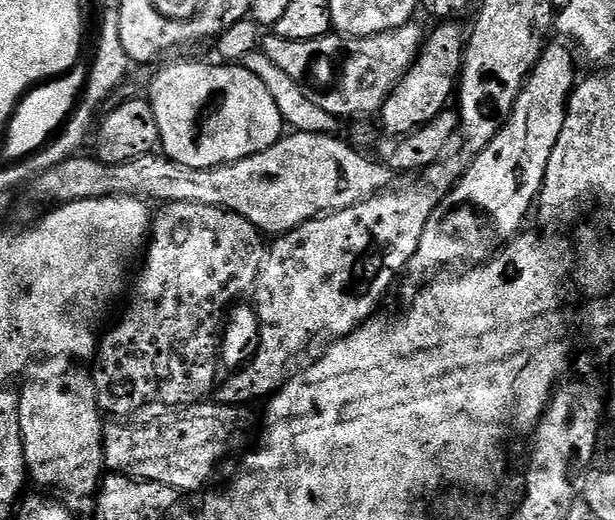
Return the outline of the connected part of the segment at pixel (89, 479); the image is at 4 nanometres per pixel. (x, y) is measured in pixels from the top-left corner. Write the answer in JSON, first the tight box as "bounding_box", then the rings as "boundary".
{"bounding_box":[17,356,104,502],"boundary":[[[51,356],[35,363],[17,397],[29,479],[42,487],[39,489],[59,492],[54,493],[59,497],[67,496],[62,497],[67,501],[90,502],[95,499],[104,475],[104,416],[98,406],[93,375],[82,368],[85,367],[64,356]]]}

